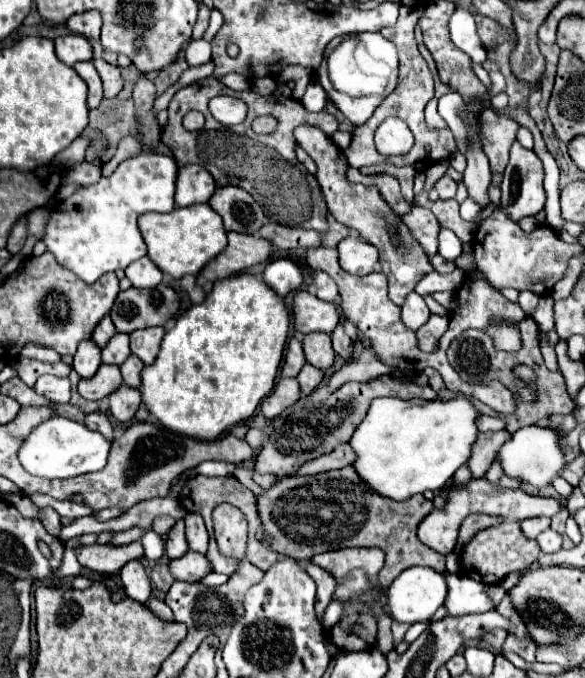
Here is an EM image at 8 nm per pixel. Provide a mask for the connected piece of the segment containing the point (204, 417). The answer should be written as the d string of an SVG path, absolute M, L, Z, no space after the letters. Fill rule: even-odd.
M290 259L270 261L264 269L264 281L250 273L216 281L214 289L200 305L192 305L176 319L176 325L162 339L156 361L142 369L140 393L148 413L154 415L166 429L200 441L214 441L226 433L226 429L250 419L258 403L274 387L276 371L290 329L288 311L280 297L286 297L300 285L302 273Z

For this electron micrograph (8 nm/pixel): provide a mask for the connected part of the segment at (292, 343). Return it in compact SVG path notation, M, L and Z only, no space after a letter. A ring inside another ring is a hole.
M292 337L288 341L288 349L286 349L286 359L284 359L284 365L282 365L282 371L280 375L282 377L296 377L302 369L302 365L306 363L304 359L304 351L302 351L302 343L298 337Z

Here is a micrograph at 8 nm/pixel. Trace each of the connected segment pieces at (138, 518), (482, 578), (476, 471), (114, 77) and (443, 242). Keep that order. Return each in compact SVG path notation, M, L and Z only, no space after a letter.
M162 497L162 499L146 499L130 507L124 515L114 517L104 523L106 531L126 531L130 527L140 527L140 529L150 529L152 521L158 515L170 515L174 519L180 519L186 515L186 509L182 507L180 501L172 497Z
M502 521L496 527L488 527L484 531L480 531L466 547L466 551L460 557L462 569L468 575L468 569L478 571L480 575L470 575L472 579L480 581L480 583L498 583L502 581L508 573L512 571L520 571L524 567L528 567L530 563L534 563L540 557L540 547L534 539L524 537L520 523L516 521Z
M496 431L496 433L478 433L476 443L472 445L472 455L468 459L468 469L472 471L474 479L482 479L490 465L496 459L496 451L504 441L510 439L508 431Z
M96 59L94 67L104 83L104 97L116 97L122 91L122 77L120 77L118 67L114 67L102 59Z
M440 227L438 251L446 261L454 261L462 253L462 241L456 237L454 231L450 231L446 227Z

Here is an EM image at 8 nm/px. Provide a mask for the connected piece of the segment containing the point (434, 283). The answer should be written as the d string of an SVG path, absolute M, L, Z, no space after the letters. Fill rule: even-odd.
M454 269L452 273L448 275L440 275L436 271L424 275L418 285L416 285L416 293L418 295L428 295L428 293L436 293L436 291L452 291L452 289L458 289L460 283L464 283L464 271L460 269Z

